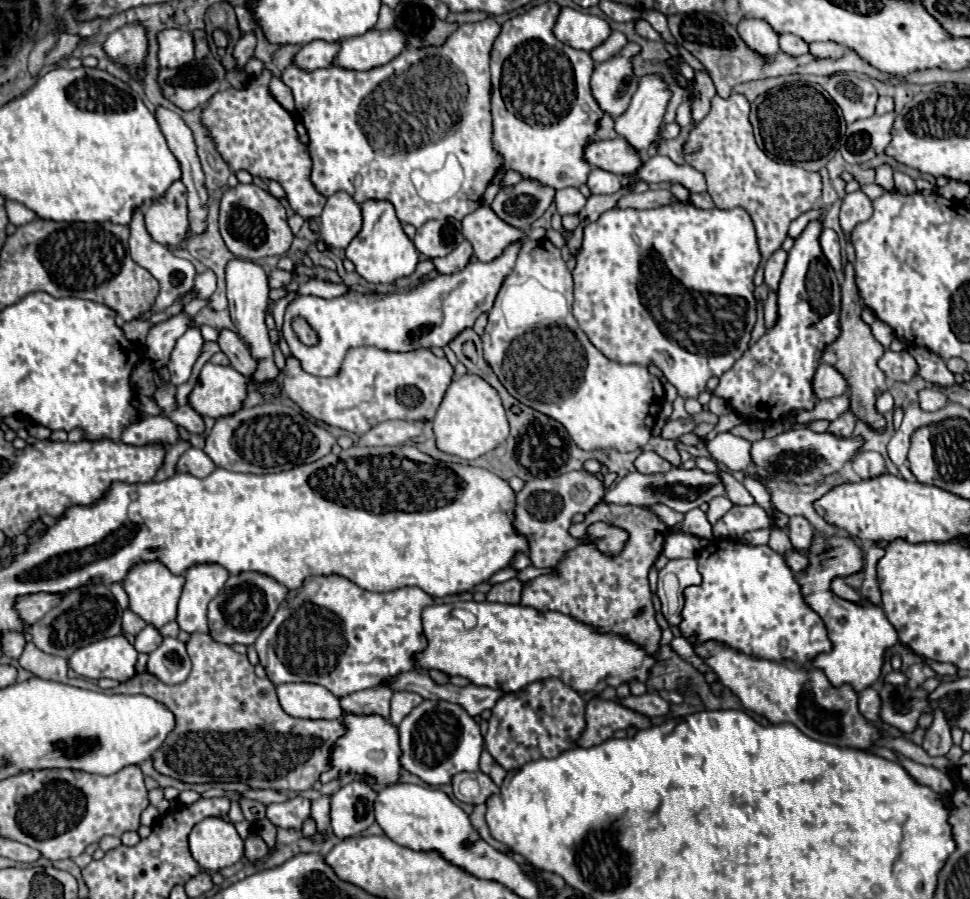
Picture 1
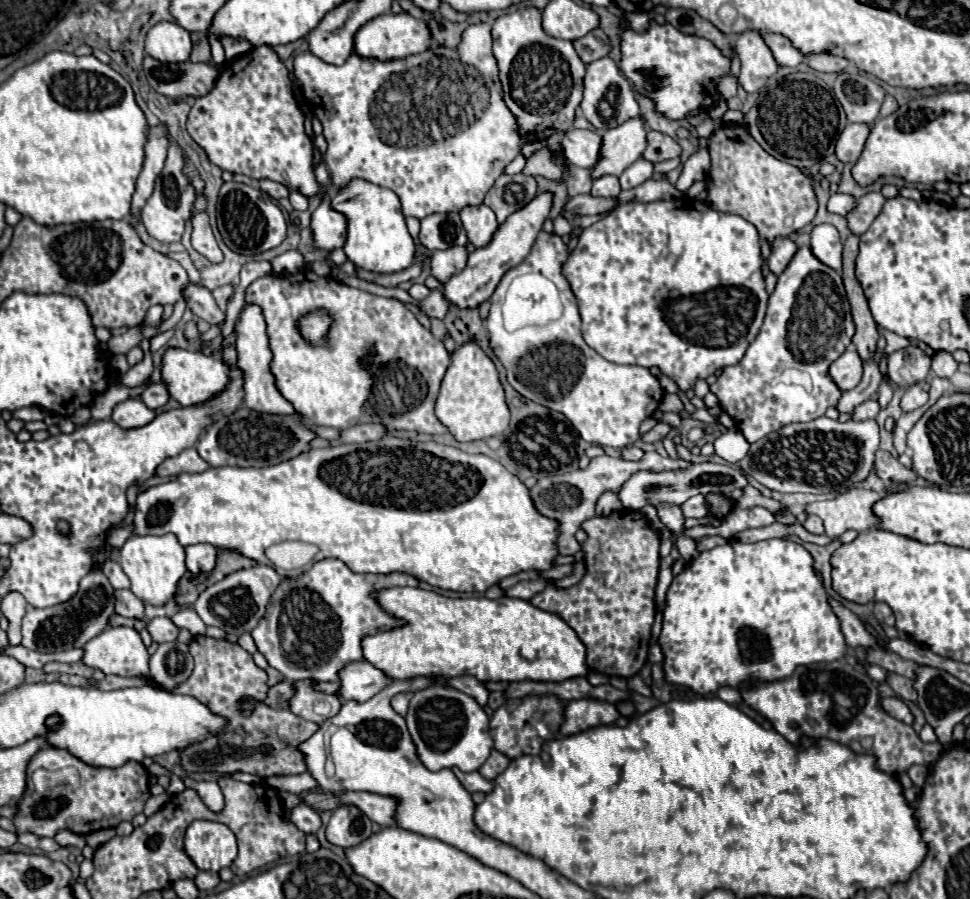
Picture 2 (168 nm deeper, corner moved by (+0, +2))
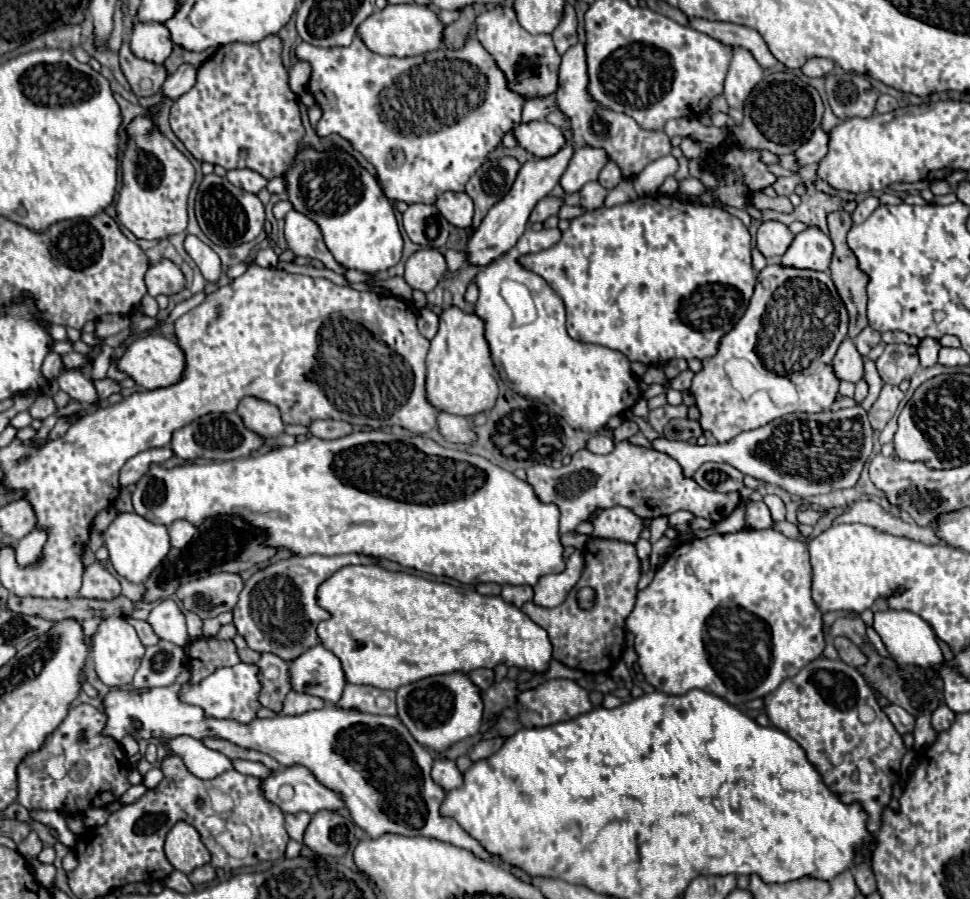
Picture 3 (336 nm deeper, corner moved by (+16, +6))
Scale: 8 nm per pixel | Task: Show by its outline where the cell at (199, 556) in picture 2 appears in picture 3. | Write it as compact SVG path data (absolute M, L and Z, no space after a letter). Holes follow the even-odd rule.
M178 519L176 523L172 523L172 527L168 527L168 531L170 531L170 543L172 543L172 547L182 549L194 537L196 527L192 527L192 523L188 523L184 519Z

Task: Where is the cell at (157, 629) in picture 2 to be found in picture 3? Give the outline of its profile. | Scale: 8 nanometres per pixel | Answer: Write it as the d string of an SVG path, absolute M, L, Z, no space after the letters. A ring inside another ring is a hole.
M164 599L160 601L148 615L148 623L156 631L156 635L164 641L170 641L174 645L184 645L188 643L188 633L186 633L186 617L176 605L174 599Z

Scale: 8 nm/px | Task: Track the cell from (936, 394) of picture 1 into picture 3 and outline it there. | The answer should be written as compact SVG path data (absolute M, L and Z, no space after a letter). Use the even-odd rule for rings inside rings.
M884 385L882 387L878 399L874 401L874 405L868 411L868 419L870 419L874 429L878 429L878 431L884 429L888 419L892 419L892 415L896 413L898 403L902 401L902 397L904 397L904 393L898 387L894 387L894 385Z

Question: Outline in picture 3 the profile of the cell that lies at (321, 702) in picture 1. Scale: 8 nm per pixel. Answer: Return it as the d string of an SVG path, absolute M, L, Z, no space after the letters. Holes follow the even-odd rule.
M290 691L290 693L286 695L282 713L284 713L284 715L302 715L304 711L322 709L324 705L326 705L326 703L324 703L320 697L314 697L314 695L308 695L308 693Z

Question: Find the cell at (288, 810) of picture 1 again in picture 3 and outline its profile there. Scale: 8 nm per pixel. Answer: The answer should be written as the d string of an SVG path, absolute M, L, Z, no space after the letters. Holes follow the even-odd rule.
M308 813L286 815L286 831L288 831L288 835L290 835L294 841L302 843L302 835L304 835L308 823L310 823L310 817L312 817L312 815L308 815Z

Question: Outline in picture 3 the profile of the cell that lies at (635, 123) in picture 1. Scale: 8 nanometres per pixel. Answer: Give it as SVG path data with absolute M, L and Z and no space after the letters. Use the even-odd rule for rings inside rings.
M580 147L574 151L574 157L570 159L568 169L564 171L560 185L566 195L578 193L584 183L596 181L600 169L608 161L604 149L594 149L594 147Z

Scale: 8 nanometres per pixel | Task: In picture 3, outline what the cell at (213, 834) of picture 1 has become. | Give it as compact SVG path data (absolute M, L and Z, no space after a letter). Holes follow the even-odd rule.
M184 821L176 823L168 831L164 853L170 861L170 865L186 875L192 873L194 869L210 863L210 853L204 847L204 843L200 841L198 831Z

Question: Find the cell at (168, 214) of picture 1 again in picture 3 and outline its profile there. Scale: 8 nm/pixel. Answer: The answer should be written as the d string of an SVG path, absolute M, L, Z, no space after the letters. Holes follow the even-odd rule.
M134 117L128 127L128 143L122 155L122 189L116 201L118 221L140 239L166 239L186 229L186 199L194 183L194 167L188 157L146 117Z

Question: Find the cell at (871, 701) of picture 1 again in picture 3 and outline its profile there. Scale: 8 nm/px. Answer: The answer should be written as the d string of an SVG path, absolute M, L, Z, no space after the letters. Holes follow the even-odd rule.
M888 705L886 709L884 709L884 713L888 715L888 719L892 721L892 725L896 727L896 731L900 733L900 735L906 735L906 733L912 733L914 731L914 717L910 715L910 713L906 713L902 707L898 707L898 705Z

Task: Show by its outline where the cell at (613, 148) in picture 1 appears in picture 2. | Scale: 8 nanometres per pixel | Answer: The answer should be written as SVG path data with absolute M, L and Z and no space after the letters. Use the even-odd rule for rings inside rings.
M574 129L564 135L562 149L570 165L592 169L600 161L600 143L602 137L596 131Z

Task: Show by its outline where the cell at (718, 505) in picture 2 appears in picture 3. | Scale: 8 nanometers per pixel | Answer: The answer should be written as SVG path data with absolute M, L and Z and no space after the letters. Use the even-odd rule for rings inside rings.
M620 441L614 445L614 451L608 455L596 455L590 453L586 449L580 449L572 455L572 461L568 467L548 467L548 465L536 465L536 467L528 467L528 481L534 485L536 495L544 501L544 503L558 503L560 507L560 533L570 533L574 531L582 521L592 521L592 515L596 511L604 511L610 509L614 505L626 507L630 509L634 515L642 517L642 519L654 519L660 515L672 515L678 509L690 511L696 517L704 517L712 523L718 523L722 519L726 519L740 503L740 493L716 493L716 491L706 491L702 489L692 477L684 477L682 475L682 467L668 455L658 453L654 449L646 449L646 447L638 447L632 445L630 441Z

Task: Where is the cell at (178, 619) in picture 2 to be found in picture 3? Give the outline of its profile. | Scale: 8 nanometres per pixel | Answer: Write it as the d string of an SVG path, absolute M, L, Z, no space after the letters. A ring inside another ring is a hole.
M192 611L186 613L186 621L188 621L188 635L190 641L196 641L202 637L202 619L198 615L192 615Z

